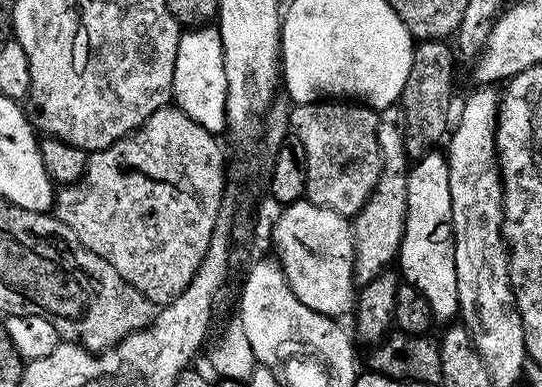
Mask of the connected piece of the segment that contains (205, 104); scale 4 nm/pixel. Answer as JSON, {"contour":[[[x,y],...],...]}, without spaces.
{"contour":[[[199,25],[180,34],[173,85],[174,106],[193,121],[197,121],[197,125],[212,133],[219,133],[219,130],[226,128],[225,61],[222,55],[222,39],[214,26]]]}

